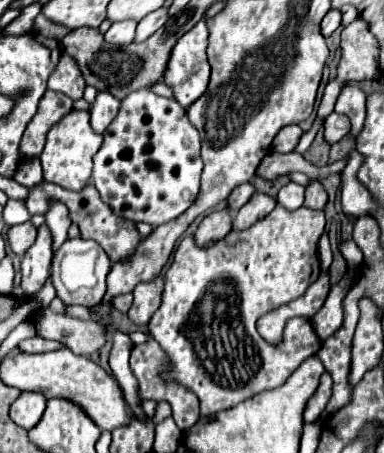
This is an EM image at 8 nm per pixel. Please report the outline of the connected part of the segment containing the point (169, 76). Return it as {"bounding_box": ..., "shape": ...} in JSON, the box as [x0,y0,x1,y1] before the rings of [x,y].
{"bounding_box":[162,21,210,109],"shape":[[[200,21],[188,33],[184,33],[178,39],[178,43],[174,45],[174,49],[170,53],[170,61],[168,61],[168,67],[166,67],[162,81],[172,89],[174,99],[184,109],[188,109],[194,101],[198,101],[208,89],[210,63],[208,63],[208,57],[206,57],[206,45],[208,45],[208,27],[206,27],[206,21]]]}

